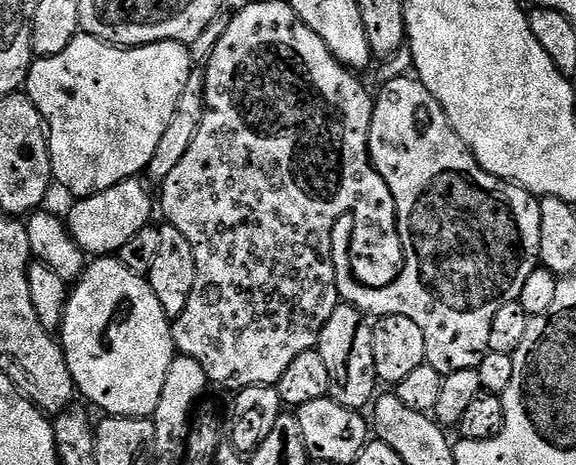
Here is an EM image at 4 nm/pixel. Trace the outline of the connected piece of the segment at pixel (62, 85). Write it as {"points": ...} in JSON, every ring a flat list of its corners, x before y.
{"points":[[78,35,66,51,33,60,26,92,34,107,46,118,52,176,57,186,69,189,73,198,79,199,139,178,147,170,162,134,170,127,170,119,174,119,178,95,182,95,182,87,186,87,188,76,194,71,188,49,187,44,178,41,121,47,96,37]]}

